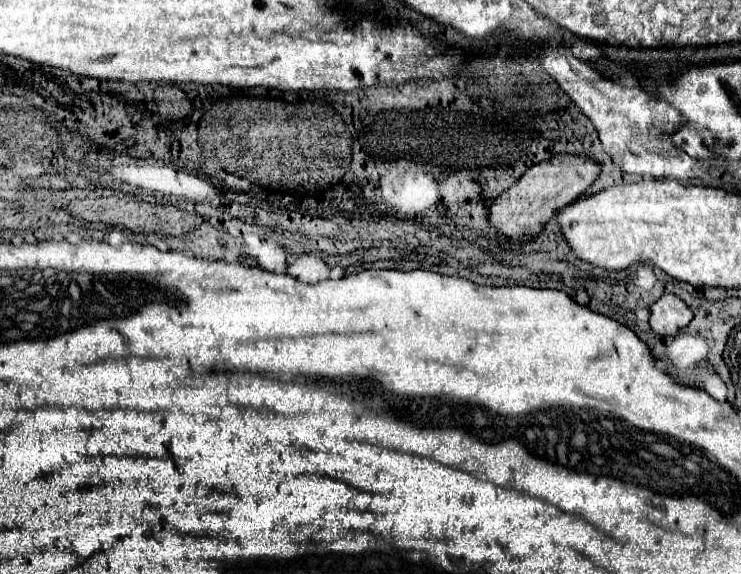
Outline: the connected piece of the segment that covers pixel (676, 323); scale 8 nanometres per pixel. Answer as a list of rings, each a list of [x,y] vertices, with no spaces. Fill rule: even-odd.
[[[665,294],[651,306],[649,324],[659,336],[673,336],[679,330],[687,328],[691,318],[693,312],[679,296]]]

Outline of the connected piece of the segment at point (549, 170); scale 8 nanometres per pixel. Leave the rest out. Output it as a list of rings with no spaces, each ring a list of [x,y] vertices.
[[[555,156],[549,162],[541,162],[529,168],[511,188],[507,188],[493,202],[489,222],[505,238],[531,240],[541,232],[541,226],[553,216],[553,212],[575,202],[579,194],[589,184],[593,184],[593,180],[599,176],[599,170],[601,170],[599,164],[579,156]]]

